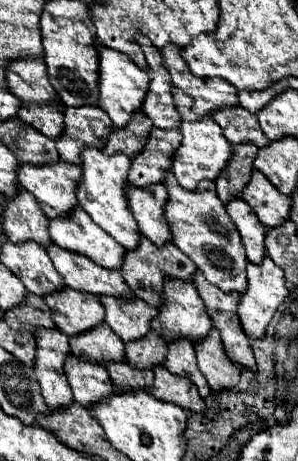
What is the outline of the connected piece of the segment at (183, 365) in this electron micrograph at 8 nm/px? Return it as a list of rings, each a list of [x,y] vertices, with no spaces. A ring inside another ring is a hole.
[[[179,339],[175,341],[173,345],[169,343],[169,355],[167,355],[167,361],[165,361],[165,369],[173,375],[179,375],[179,377],[187,377],[189,381],[193,381],[199,389],[199,395],[205,399],[209,397],[211,389],[203,377],[203,373],[199,371],[197,367],[197,359],[195,359],[195,349],[193,349],[193,343],[187,341],[187,339]]]

